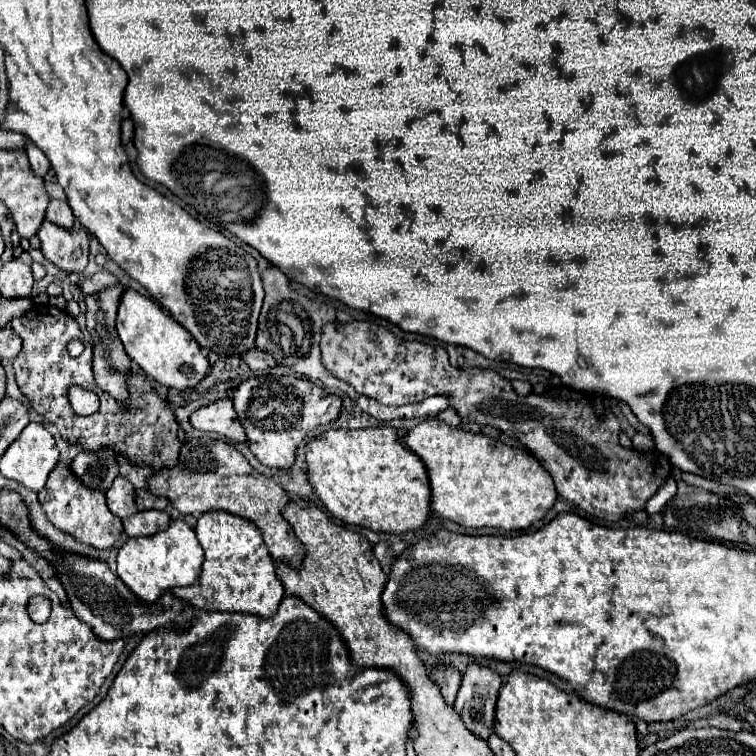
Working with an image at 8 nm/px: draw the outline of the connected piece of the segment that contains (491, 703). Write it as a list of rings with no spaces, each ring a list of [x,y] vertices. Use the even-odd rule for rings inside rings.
[[[468,664],[462,674],[462,684],[454,702],[454,710],[462,716],[468,730],[484,740],[492,734],[494,724],[494,708],[498,700],[498,690],[502,686],[502,678],[488,666]]]

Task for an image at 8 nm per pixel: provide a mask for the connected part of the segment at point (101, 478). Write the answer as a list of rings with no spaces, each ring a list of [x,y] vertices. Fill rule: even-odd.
[[[98,450],[98,452],[80,452],[70,468],[76,476],[94,490],[106,490],[114,478],[118,476],[118,454],[114,450]]]

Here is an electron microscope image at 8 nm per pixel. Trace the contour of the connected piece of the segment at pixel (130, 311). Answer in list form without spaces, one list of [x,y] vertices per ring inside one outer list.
[[[126,290],[116,318],[116,330],[124,344],[126,354],[156,382],[168,388],[194,388],[210,370],[210,362],[200,344],[192,338],[192,334],[180,326],[166,310],[162,310],[148,296],[138,294],[136,290]]]

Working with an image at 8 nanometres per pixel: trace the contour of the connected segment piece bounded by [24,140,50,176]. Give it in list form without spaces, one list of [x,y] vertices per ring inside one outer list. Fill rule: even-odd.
[[[26,140],[26,146],[24,146],[28,158],[30,158],[30,166],[34,172],[38,172],[38,176],[46,176],[48,172],[48,158],[44,156],[44,152],[40,148],[36,148],[36,144],[32,144],[32,140]]]

